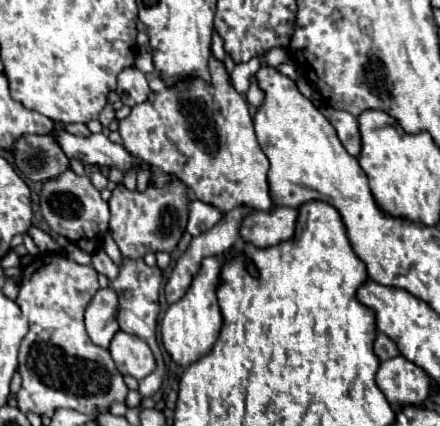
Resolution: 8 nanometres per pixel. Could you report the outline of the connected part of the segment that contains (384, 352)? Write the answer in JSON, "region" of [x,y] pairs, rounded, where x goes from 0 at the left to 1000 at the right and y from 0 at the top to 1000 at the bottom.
{"region":[[[857,784],[852,831],[857,831],[866,845],[884,845],[884,840],[907,836],[907,817],[902,817],[902,808],[898,808],[889,793],[880,793],[875,784]]]}

